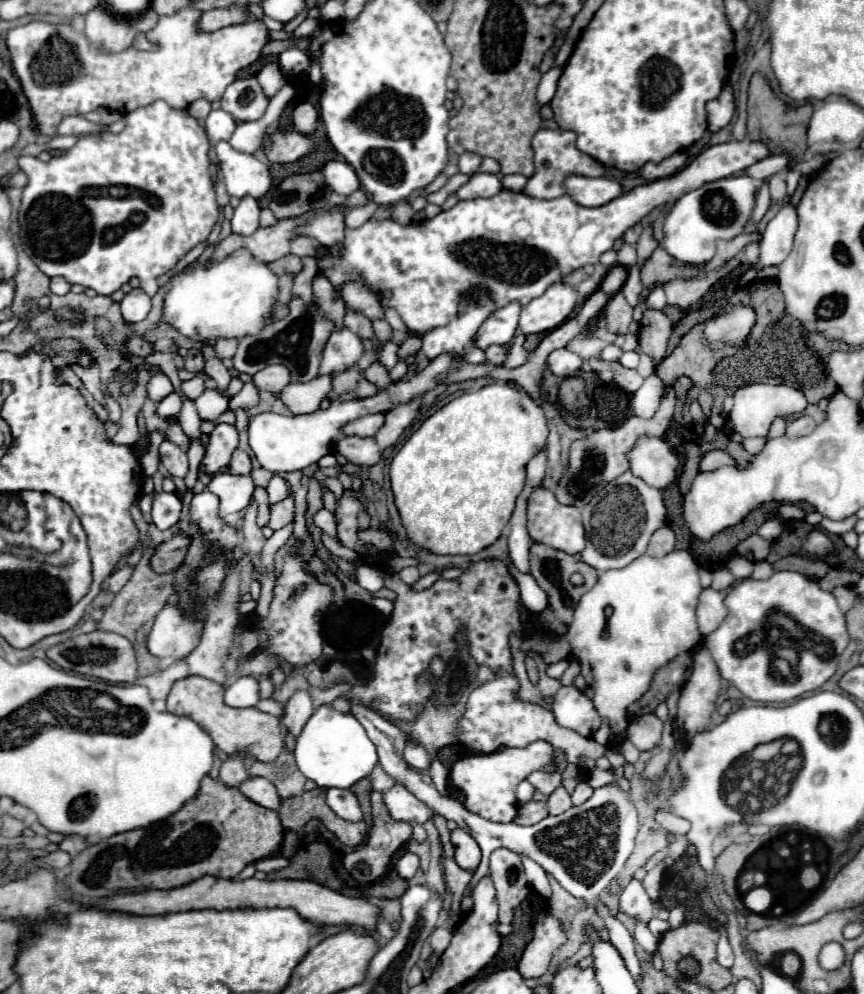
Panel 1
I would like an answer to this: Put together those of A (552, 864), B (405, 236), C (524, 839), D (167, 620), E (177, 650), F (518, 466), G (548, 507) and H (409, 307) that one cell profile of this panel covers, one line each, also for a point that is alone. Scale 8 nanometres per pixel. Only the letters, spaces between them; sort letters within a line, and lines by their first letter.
A C
B H
D E
F
G

